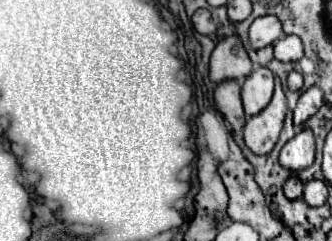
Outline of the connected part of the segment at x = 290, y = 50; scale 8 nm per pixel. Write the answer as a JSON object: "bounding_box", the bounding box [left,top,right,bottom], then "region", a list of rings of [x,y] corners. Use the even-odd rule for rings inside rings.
{"bounding_box":[275,35,303,63],"region":[[[285,35],[279,41],[275,41],[275,59],[283,63],[293,63],[303,57],[303,43],[295,35]]]}

